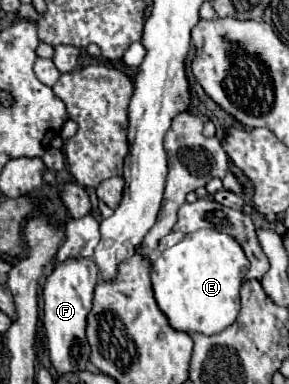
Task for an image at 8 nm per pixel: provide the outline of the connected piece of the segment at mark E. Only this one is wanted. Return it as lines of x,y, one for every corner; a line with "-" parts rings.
198,229
194,233
188,233
192,237
184,237
174,247
168,247
154,263
152,263
152,289
154,299
160,307
160,311
166,315
168,323
176,331
184,333
204,333
214,335
232,325
240,313
240,285
244,275
248,273
248,259
242,253
240,245
226,233
218,233
214,229

